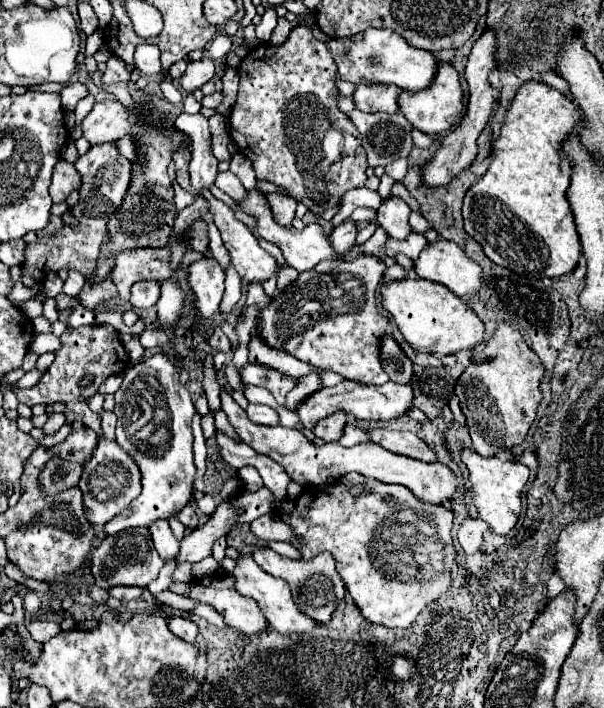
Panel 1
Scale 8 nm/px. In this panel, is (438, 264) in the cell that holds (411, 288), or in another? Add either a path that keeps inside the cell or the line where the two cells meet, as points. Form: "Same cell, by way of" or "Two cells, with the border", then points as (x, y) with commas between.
Two cells, with the border (415, 276), (415, 278), (440, 283), (440, 285), (452, 291), (454, 295), (467, 300)

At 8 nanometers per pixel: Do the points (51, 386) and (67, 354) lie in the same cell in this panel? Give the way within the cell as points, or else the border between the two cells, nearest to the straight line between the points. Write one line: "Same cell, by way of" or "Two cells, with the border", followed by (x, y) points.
Same cell, by way of (61, 370)

